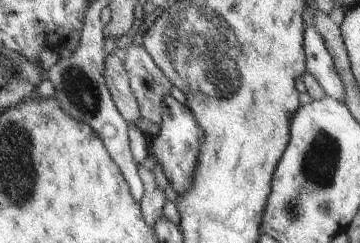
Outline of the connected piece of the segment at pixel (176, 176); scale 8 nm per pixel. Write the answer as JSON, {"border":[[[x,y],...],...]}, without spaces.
{"border":[[[171,94],[163,99],[160,130],[156,136],[146,135],[147,163],[150,166],[160,164],[168,184],[174,188],[178,195],[181,195],[192,186],[192,176],[194,176],[194,170],[196,170],[200,144],[204,140],[204,130],[196,122],[196,118],[194,118],[194,114],[187,104],[178,102]]]}

